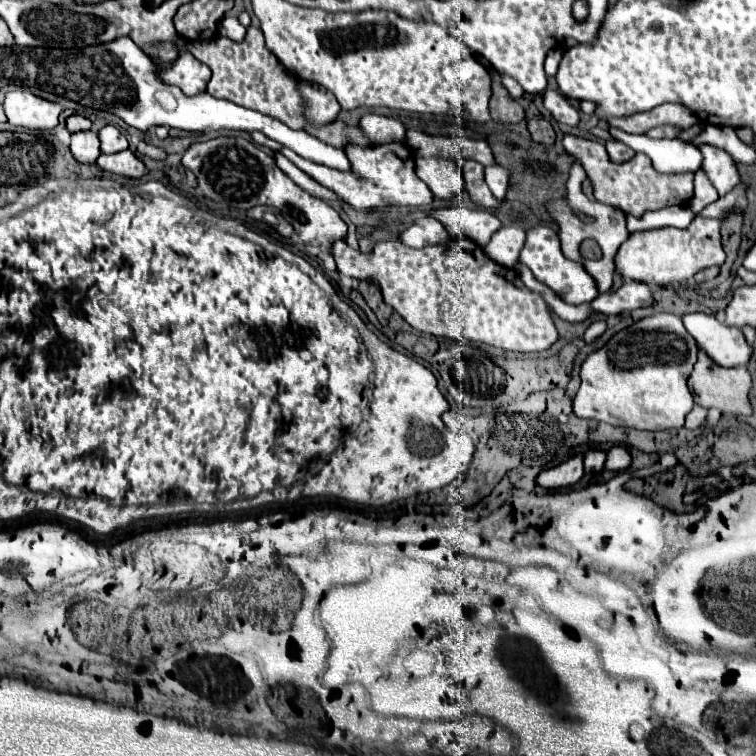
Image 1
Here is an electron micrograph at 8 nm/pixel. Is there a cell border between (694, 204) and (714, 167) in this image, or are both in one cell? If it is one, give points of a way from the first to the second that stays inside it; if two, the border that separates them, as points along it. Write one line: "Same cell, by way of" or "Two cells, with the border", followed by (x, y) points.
Two cells, with the border (700, 169), (704, 170), (707, 178), (711, 181), (712, 187), (715, 187), (715, 190), (717, 190), (719, 198)

